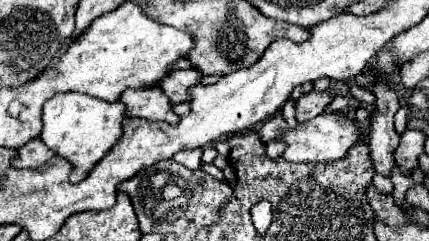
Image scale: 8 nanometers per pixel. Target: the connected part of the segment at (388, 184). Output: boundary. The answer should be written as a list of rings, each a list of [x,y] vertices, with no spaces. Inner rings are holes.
[[[375,173],[373,178],[373,184],[378,189],[379,192],[385,194],[392,194],[394,186],[388,177],[382,176]]]

